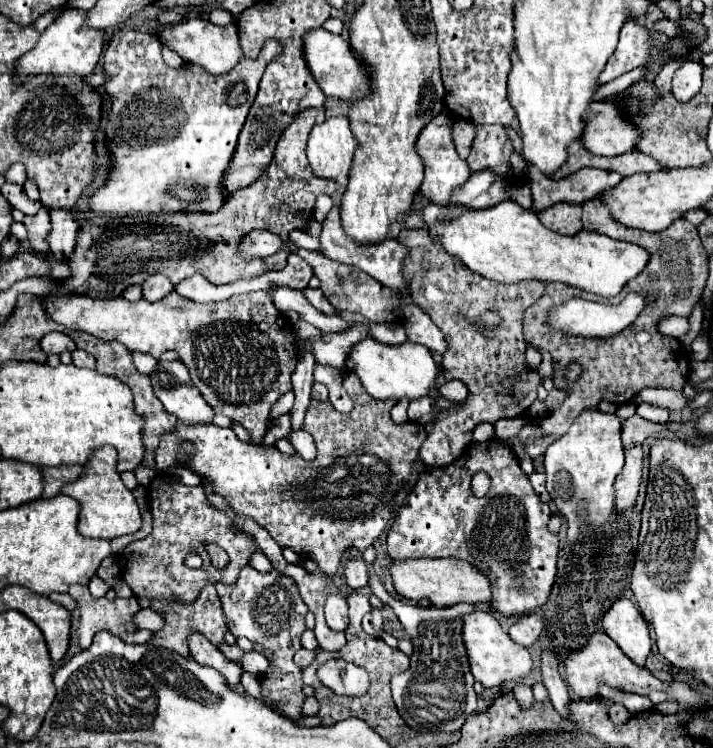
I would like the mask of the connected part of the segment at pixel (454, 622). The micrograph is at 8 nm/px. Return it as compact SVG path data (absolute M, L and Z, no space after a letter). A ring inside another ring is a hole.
M390 602L402 628L414 646L410 668L390 680L396 708L404 722L418 732L456 732L464 718L476 712L478 696L472 688L474 678L468 668L466 646L462 640L462 616L472 612L472 606L456 604L450 608L422 608L418 604Z

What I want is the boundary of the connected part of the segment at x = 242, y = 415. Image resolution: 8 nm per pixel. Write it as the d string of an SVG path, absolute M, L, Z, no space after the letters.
M260 290L248 294L236 294L224 302L210 302L210 304L198 304L186 300L176 292L168 294L164 300L158 302L146 302L146 300L128 302L122 296L110 300L96 300L90 296L68 294L68 296L50 296L46 300L46 310L56 322L68 326L70 330L82 330L102 340L116 340L124 344L128 350L148 352L158 361L162 352L176 352L180 360L186 364L186 368L190 370L190 378L194 386L200 390L204 400L214 408L214 412L224 414L234 422L242 424L250 432L254 444L260 444L262 436L266 434L268 428L266 422L272 404L282 394L292 390L290 376L298 362L292 344L294 340L292 326L286 320L286 316L274 308L266 292Z

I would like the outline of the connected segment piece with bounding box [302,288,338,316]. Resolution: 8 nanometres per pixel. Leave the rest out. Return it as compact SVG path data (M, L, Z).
M304 288L302 290L304 292L304 296L308 298L308 302L316 308L316 310L320 310L322 314L326 314L326 316L334 316L334 314L338 314L336 310L334 310L334 306L324 298L324 294L320 292L320 290L312 290L312 288Z

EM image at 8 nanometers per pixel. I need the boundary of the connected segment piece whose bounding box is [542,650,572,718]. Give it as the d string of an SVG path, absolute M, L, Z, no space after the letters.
M544 650L542 652L542 684L546 686L548 694L550 694L550 702L556 708L558 714L562 714L564 718L570 716L570 692L566 682L562 680L560 672L558 672L558 660L554 656L554 652Z

